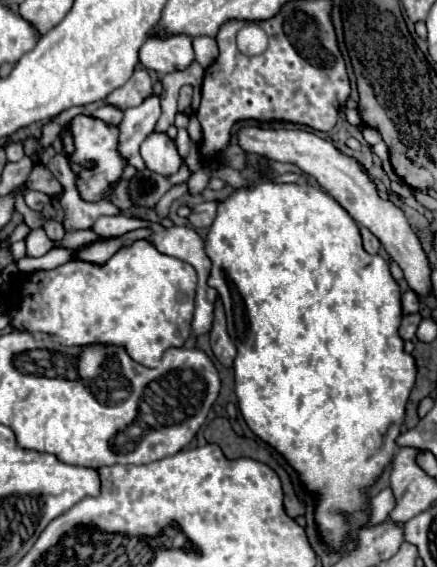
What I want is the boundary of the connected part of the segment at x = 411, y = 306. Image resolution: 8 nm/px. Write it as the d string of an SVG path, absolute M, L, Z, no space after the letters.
M405 291L401 295L401 307L403 307L403 313L405 315L411 315L411 313L417 313L419 311L419 299L413 291Z

